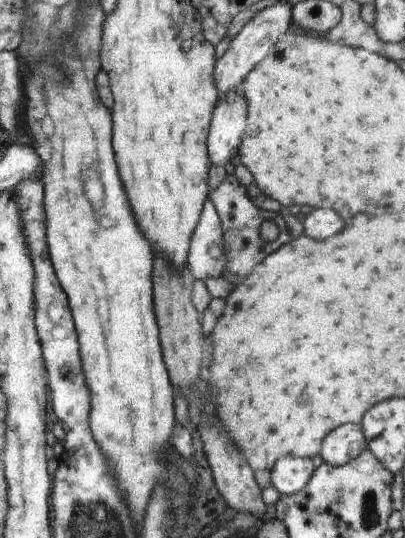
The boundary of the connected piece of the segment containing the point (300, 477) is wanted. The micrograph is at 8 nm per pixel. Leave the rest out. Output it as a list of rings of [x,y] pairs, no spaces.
[[[295,455],[278,458],[278,463],[271,470],[271,485],[282,495],[300,492],[308,484],[314,464],[311,458]]]

